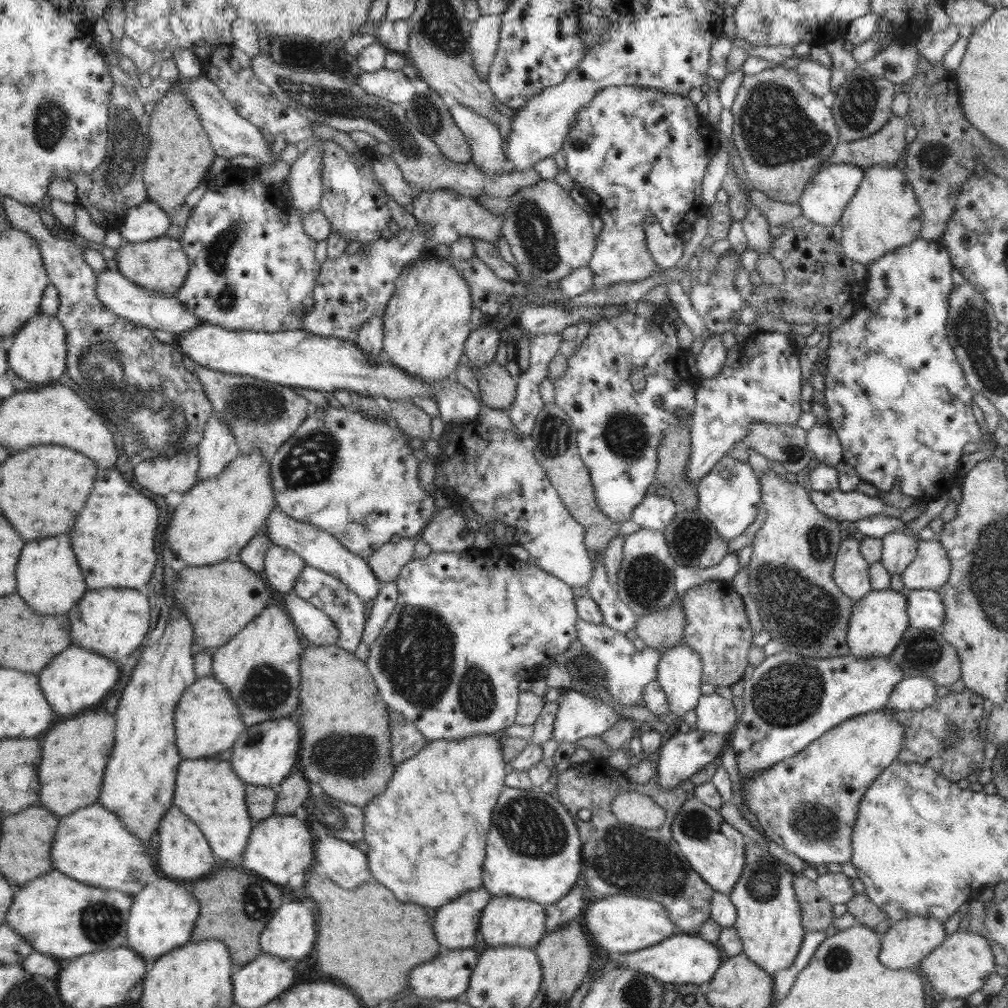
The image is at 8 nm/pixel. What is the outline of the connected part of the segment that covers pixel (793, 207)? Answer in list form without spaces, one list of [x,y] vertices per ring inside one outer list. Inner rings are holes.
[[[755,188],[749,191],[750,201],[770,224],[770,227],[779,226],[793,221],[796,217],[802,215],[802,209],[798,204],[780,202],[768,198],[766,194],[761,193]]]

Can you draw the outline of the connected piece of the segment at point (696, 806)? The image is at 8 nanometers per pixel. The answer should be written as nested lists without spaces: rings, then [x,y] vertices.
[[[688,797],[677,810],[671,824],[671,837],[678,843],[683,856],[715,891],[730,894],[745,869],[746,837],[728,824],[719,811],[706,806],[694,797]]]

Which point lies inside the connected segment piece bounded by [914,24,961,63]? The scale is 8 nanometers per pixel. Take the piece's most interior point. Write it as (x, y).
(933, 46)

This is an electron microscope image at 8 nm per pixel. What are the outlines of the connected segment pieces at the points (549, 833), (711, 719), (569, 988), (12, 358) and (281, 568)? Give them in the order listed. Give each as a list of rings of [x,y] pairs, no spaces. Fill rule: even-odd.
[[[505,786],[492,812],[492,828],[488,832],[483,864],[483,887],[492,897],[508,896],[552,907],[571,891],[580,876],[581,848],[582,841],[574,819],[551,789],[535,786],[532,790],[522,790]]]
[[[717,693],[702,695],[695,708],[697,714],[696,728],[716,734],[732,733],[736,726],[736,709],[730,699]]]
[[[582,917],[569,920],[562,928],[546,932],[544,938],[533,948],[542,965],[542,994],[545,1004],[567,1004],[589,976],[593,964],[594,946],[588,936]]]
[[[39,311],[17,331],[7,353],[9,368],[22,380],[50,385],[50,382],[56,382],[67,370],[65,328],[56,315],[50,316]]]
[[[274,545],[265,552],[262,576],[277,592],[294,592],[294,583],[308,565],[296,552]]]

